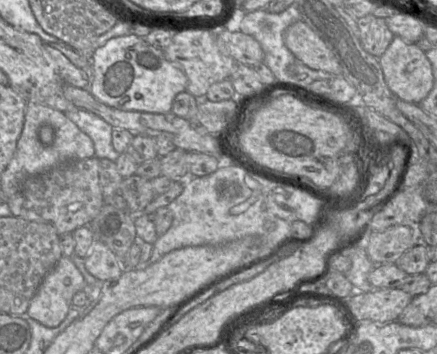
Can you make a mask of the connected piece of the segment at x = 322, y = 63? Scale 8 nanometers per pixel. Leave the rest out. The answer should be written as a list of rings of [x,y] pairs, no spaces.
[[[303,20],[296,21],[284,31],[284,42],[309,68],[341,75],[341,66],[331,50]]]

